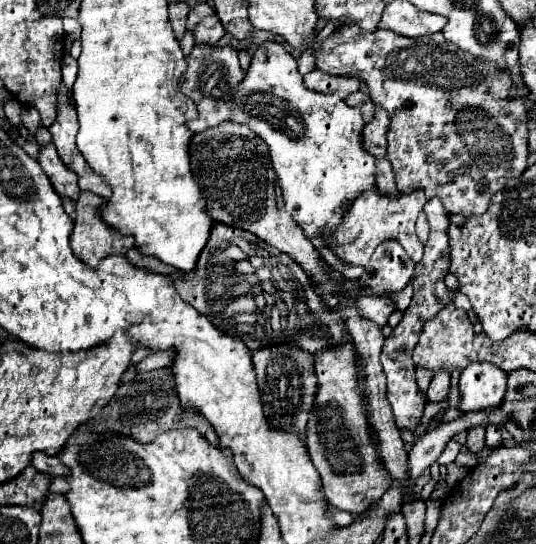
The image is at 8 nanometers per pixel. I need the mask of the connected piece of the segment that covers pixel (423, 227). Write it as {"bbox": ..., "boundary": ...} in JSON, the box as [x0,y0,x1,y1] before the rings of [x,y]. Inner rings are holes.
{"bbox":[416,212,430,245],"boundary":[[[421,212],[416,221],[416,233],[423,245],[427,244],[430,228],[425,213]]]}

